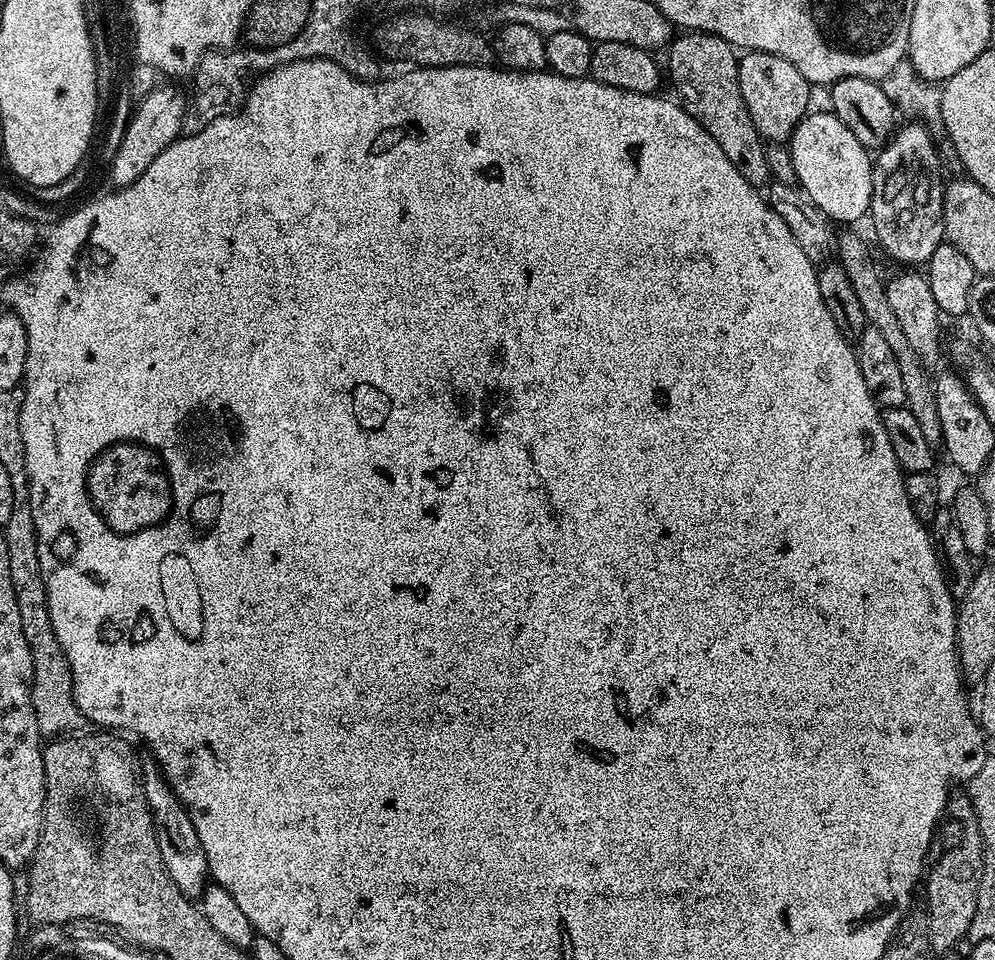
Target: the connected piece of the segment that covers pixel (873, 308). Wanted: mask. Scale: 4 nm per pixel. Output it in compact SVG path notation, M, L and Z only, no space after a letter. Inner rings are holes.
M844 230L844 233L837 235L836 238L837 261L846 270L846 276L850 279L850 284L854 287L854 294L858 297L864 314L865 321L876 330L881 331L885 341L889 344L890 350L894 352L899 369L902 373L902 382L906 389L906 406L909 415L915 419L922 430L929 434L938 434L941 430L941 422L937 416L936 391L931 375L928 376L927 367L921 357L917 354L906 339L894 315L894 310L890 307L890 302L886 298L885 281L874 270L874 264L868 256L868 250L863 240L852 230Z

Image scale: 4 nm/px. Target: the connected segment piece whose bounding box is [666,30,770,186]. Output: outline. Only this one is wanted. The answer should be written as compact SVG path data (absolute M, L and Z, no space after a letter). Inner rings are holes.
M688 30L667 45L667 52L666 76L672 79L675 95L682 107L699 122L706 134L710 134L710 138L714 138L714 142L718 142L722 154L734 162L734 170L738 170L746 182L767 185L770 177L766 166L766 144L750 118L750 110L746 110L746 102L738 86L740 65L737 49L713 32Z

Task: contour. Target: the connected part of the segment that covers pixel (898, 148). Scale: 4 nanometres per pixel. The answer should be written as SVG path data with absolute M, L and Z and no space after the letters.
M908 122L897 127L886 147L875 153L872 166L872 206L870 221L876 231L880 248L900 266L927 265L930 254L945 243L944 238L944 186L945 177L940 177L940 156L936 153L937 142L924 124Z

